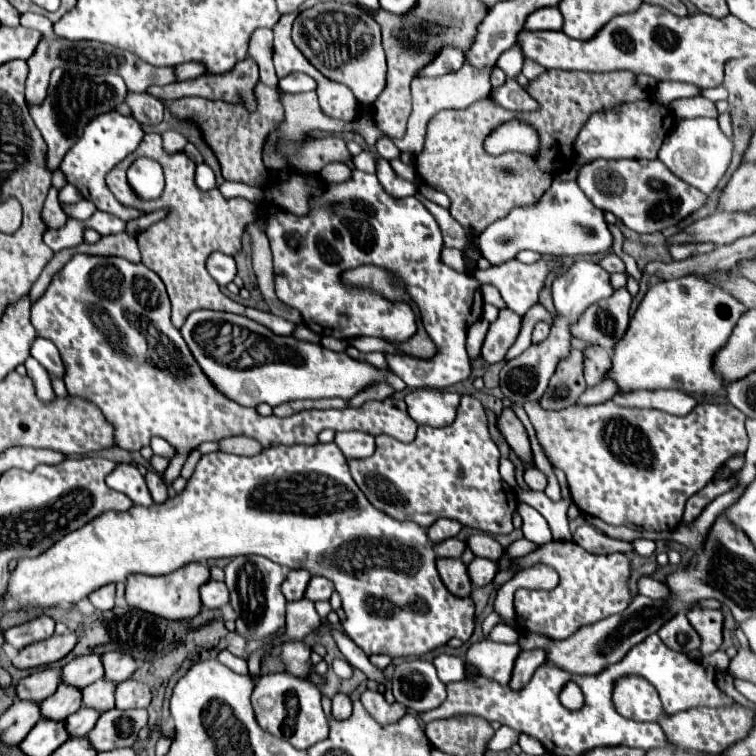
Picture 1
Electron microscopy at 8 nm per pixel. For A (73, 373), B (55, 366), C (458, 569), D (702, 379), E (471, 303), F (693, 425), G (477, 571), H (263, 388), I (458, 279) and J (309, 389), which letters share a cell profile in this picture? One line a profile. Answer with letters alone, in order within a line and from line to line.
A
B
C
D
E I
F
G
H J

